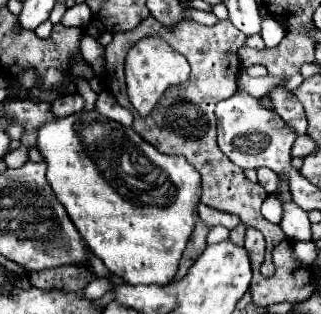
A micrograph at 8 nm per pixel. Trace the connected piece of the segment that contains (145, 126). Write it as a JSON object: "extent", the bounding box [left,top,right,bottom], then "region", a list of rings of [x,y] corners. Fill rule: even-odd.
{"extent":[103,17,285,277],"region":[[[147,17],[145,21],[141,21],[139,27],[135,27],[133,31],[123,31],[123,33],[115,33],[113,41],[105,47],[105,73],[103,73],[103,81],[107,81],[107,89],[109,93],[115,95],[115,99],[125,107],[125,103],[129,103],[127,99],[127,91],[125,91],[125,57],[127,51],[141,39],[145,37],[161,37],[165,39],[177,53],[181,53],[189,65],[191,65],[191,77],[181,83],[171,87],[173,89],[173,97],[171,97],[171,89],[165,91],[165,95],[161,97],[155,111],[149,117],[139,117],[137,113],[133,115],[133,129],[147,141],[151,143],[157,151],[167,153],[167,155],[183,155],[187,161],[191,161],[191,165],[199,171],[201,179],[203,179],[203,197],[201,203],[205,203],[207,207],[219,209],[219,211],[227,211],[233,215],[239,215],[239,219],[247,225],[247,227],[255,227],[265,235],[267,241],[267,255],[265,255],[265,263],[261,267],[261,273],[265,277],[271,277],[275,273],[273,267],[273,247],[285,239],[285,233],[279,229],[279,225],[269,223],[263,215],[261,215],[261,203],[267,197],[267,191],[259,185],[259,183],[251,183],[247,181],[247,177],[243,175],[243,169],[239,169],[235,163],[231,163],[217,147],[215,141],[215,115],[213,109],[219,101],[229,99],[233,93],[237,93],[237,85],[235,85],[235,75],[239,71],[239,59],[237,59],[237,51],[245,45],[247,35],[241,33],[239,29],[235,29],[235,25],[231,25],[227,19],[225,21],[217,21],[217,25],[201,25],[201,23],[193,23],[193,21],[183,21],[179,27],[175,27],[173,31],[163,29],[163,25],[159,25],[159,21],[155,21],[153,17]]]}

